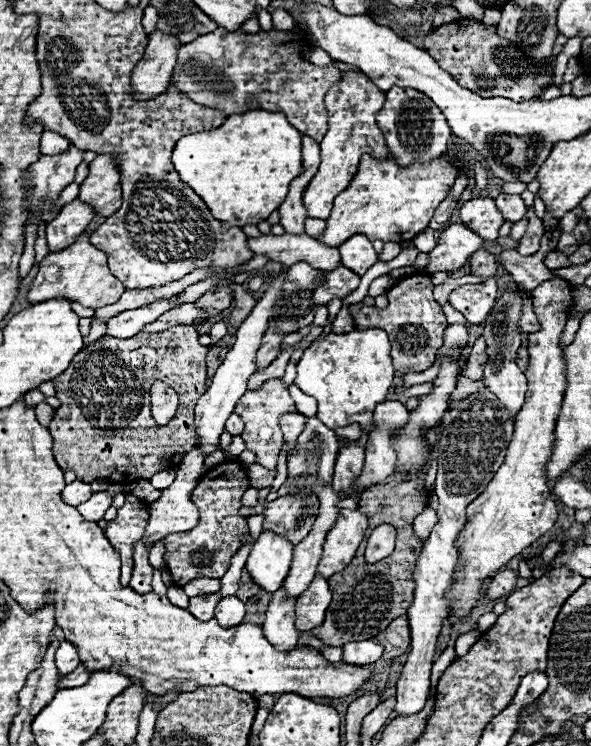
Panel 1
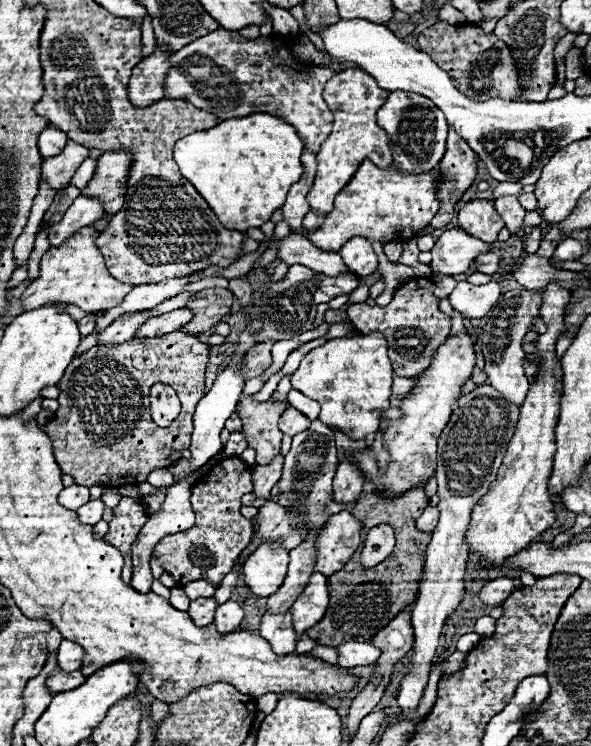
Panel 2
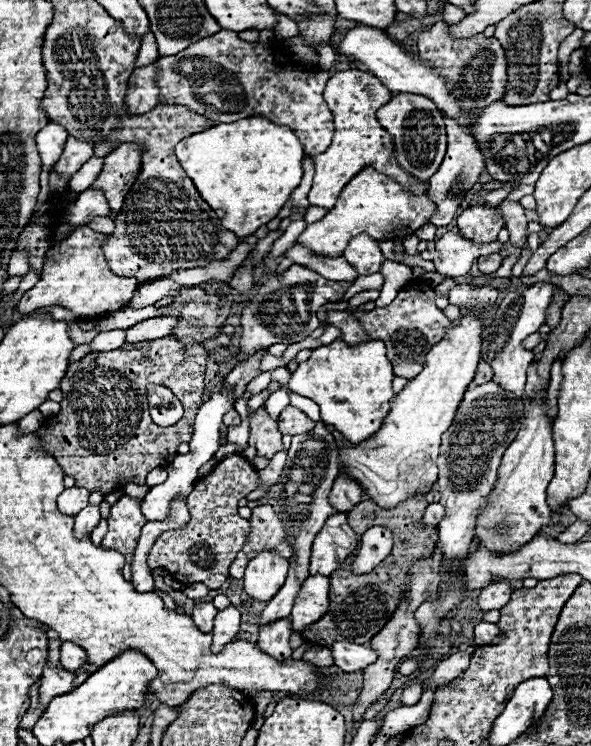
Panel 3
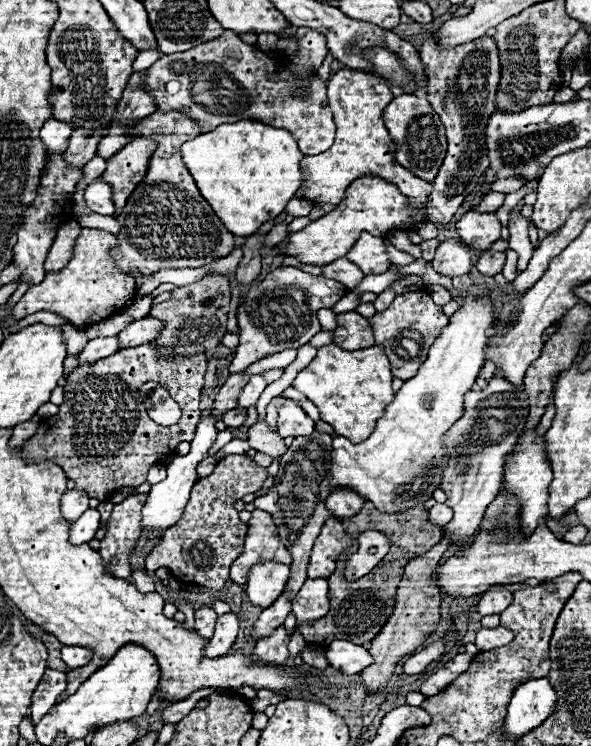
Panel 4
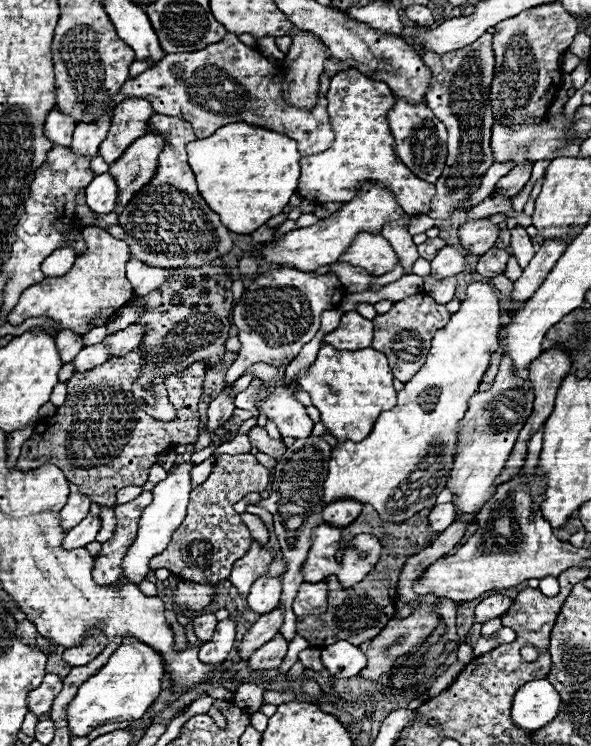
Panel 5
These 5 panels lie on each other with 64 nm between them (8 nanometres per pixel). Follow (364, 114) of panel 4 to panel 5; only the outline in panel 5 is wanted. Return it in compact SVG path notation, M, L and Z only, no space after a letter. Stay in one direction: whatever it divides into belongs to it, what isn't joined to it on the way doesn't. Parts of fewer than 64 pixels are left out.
M350 68L338 72L330 80L326 98L334 140L326 152L304 156L300 160L302 174L298 194L314 204L348 202L360 192L364 182L374 182L388 188L406 214L428 214L436 188L414 176L394 152L394 136L388 126L388 112L396 102L392 90L384 82L374 82L356 68Z

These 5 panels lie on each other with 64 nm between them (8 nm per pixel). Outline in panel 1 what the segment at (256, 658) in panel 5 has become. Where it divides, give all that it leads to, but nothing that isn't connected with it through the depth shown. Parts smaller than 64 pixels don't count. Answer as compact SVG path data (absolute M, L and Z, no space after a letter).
M282 588L268 604L262 630L268 642L272 642L280 652L292 650L298 644L300 632L294 628L294 600L286 600Z

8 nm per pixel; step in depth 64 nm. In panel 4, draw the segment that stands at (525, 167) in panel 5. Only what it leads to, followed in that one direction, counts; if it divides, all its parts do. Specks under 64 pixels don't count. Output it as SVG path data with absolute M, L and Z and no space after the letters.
M516 176L516 178L500 178L500 180L496 180L496 182L490 186L490 190L492 190L492 192L502 192L502 194L512 194L512 192L516 192L518 188L522 188L524 184L526 184L526 180L520 178L520 176Z

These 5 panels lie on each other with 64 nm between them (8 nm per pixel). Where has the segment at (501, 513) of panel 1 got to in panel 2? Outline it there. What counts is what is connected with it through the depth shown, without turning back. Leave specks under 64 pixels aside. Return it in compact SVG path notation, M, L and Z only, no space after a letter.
M548 284L542 292L542 308L540 318L546 322L548 330L540 334L536 348L538 356L542 358L542 368L538 372L536 382L530 386L526 400L520 406L520 420L516 424L516 432L508 444L508 450L504 454L504 462L498 470L498 478L490 484L490 490L486 496L478 500L478 504L472 510L472 524L468 528L466 540L470 544L470 554L476 560L486 560L488 564L500 564L508 556L514 556L516 552L524 550L534 538L538 538L544 530L548 530L556 516L554 516L554 504L548 496L548 480L552 474L554 464L554 428L560 412L560 394L556 392L556 378L554 378L554 366L558 362L554 354L554 344L558 340L558 334L564 330L564 308L570 300L568 290Z

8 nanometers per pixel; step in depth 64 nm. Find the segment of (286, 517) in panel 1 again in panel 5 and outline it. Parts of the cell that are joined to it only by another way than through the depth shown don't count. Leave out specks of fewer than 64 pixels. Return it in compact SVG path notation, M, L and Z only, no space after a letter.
M252 542L246 556L236 560L228 580L238 588L238 594L242 598L248 598L252 582L256 582L262 574L278 576L284 572L284 566L284 560L272 560L268 546L258 546L256 542Z

